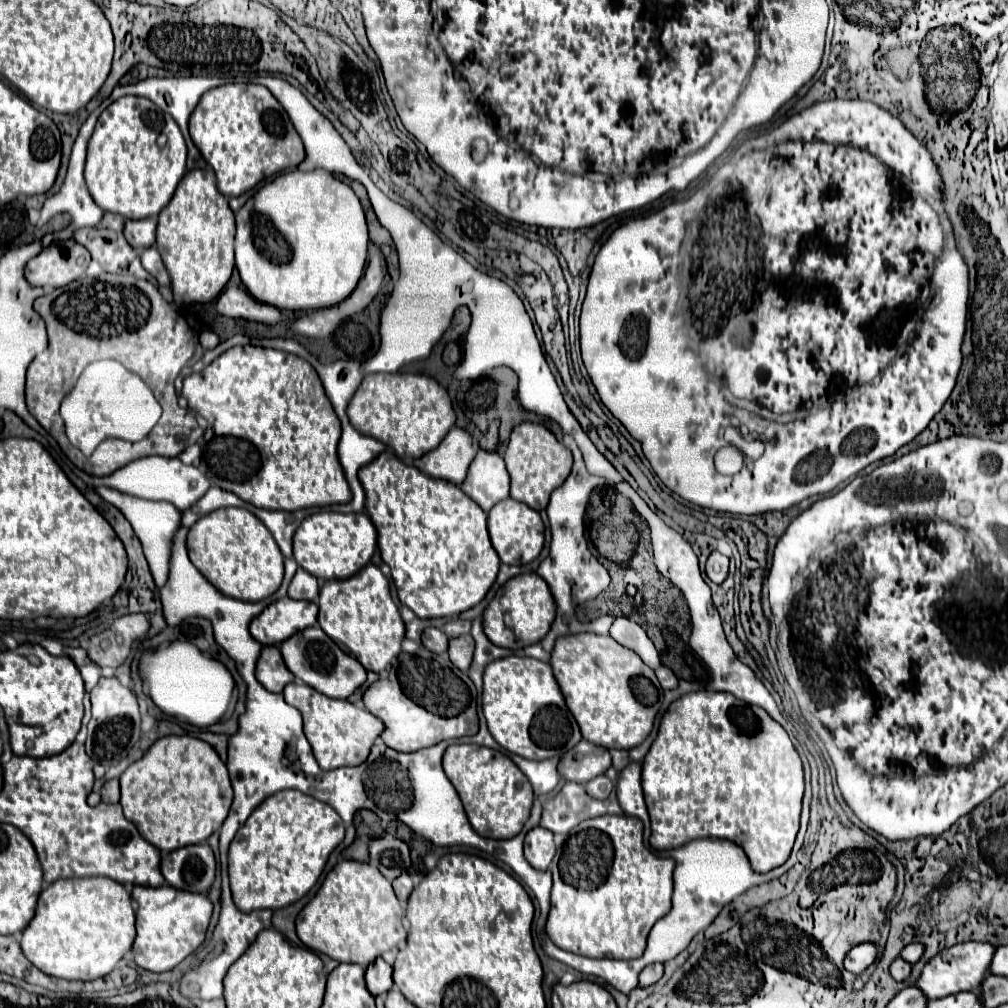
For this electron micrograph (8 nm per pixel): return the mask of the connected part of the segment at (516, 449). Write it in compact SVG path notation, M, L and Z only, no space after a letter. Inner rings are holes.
M523 422L513 428L505 450L505 466L511 476L511 498L525 502L533 510L545 510L551 492L565 482L571 472L571 452L541 424Z

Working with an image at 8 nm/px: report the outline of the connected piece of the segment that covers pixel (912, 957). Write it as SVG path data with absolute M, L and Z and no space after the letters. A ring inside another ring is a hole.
M909 944L905 946L905 950L901 950L901 958L909 964L915 964L923 954L923 944Z

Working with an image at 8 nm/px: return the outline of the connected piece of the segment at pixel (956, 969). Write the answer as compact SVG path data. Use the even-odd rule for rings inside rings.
M963 942L963 944L955 944L951 948L945 948L941 954L937 954L935 958L931 958L925 964L915 986L929 1000L945 998L949 994L959 994L959 992L977 992L989 970L993 952L995 952L995 946L985 944L985 942Z

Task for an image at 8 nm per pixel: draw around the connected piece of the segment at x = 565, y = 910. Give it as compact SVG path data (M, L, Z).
M597 816L597 818L589 818L585 822L581 822L579 826L575 826L565 840L561 858L557 862L557 870L559 874L553 880L553 890L551 890L551 910L549 910L549 918L545 924L545 932L551 938L553 944L557 944L559 948L573 952L573 954L581 954L587 958L619 958L619 960L633 960L639 958L645 952L647 946L647 936L649 930L653 928L653 924L663 918L669 910L671 910L671 892L673 892L673 868L675 868L675 860L673 858L659 858L655 856L651 850L647 850L643 846L643 822L633 818L633 816Z

